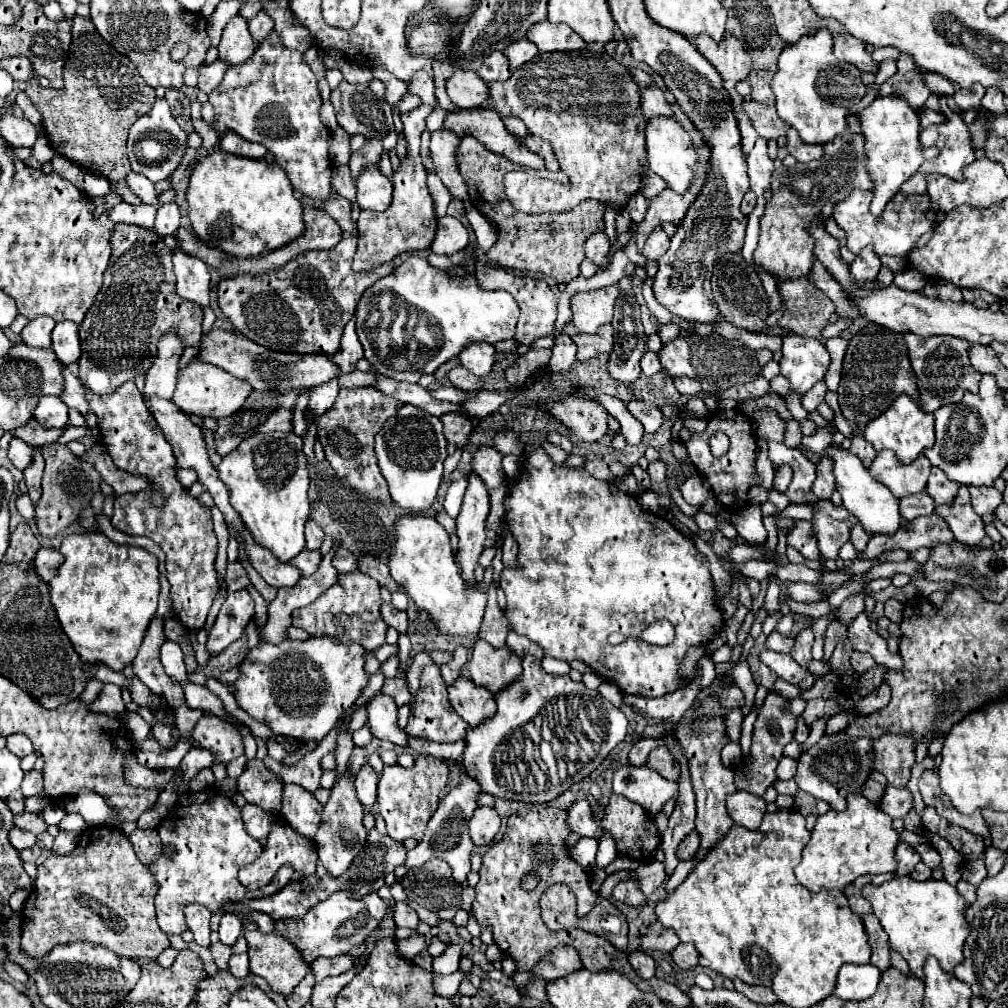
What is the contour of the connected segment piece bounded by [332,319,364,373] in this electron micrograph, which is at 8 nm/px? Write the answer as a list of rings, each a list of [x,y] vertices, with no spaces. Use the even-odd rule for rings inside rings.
[[[352,319],[346,327],[344,327],[344,333],[342,333],[342,343],[340,343],[340,351],[332,355],[332,361],[336,365],[340,365],[342,373],[350,373],[356,369],[356,363],[358,359],[364,357],[364,349],[362,349],[362,343],[358,341],[358,335],[356,335],[356,319]]]

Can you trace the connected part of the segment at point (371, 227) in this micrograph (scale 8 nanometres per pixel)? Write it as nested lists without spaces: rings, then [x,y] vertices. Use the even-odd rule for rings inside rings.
[[[420,105],[418,109],[402,115],[404,135],[408,141],[408,157],[402,159],[402,165],[394,173],[394,199],[392,199],[390,207],[384,213],[360,211],[360,217],[356,221],[356,225],[358,225],[358,251],[354,257],[366,261],[364,269],[378,267],[404,251],[428,249],[430,243],[434,241],[436,211],[434,211],[434,203],[432,203],[432,197],[426,187],[426,169],[420,159],[420,133],[426,129],[424,119],[428,117],[430,111],[432,111],[432,107]]]

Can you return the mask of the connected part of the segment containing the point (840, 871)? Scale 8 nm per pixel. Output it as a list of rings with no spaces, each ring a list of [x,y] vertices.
[[[848,795],[846,801],[846,811],[838,813],[830,809],[818,817],[812,837],[804,847],[802,861],[794,869],[796,879],[812,893],[818,893],[820,889],[844,891],[860,875],[892,873],[894,867],[898,867],[894,859],[898,835],[892,829],[892,817],[870,803],[864,795]]]

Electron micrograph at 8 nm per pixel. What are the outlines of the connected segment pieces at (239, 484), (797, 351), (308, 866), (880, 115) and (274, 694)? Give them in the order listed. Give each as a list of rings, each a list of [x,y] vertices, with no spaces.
[[[290,431],[290,433],[258,433],[248,439],[244,439],[230,455],[222,459],[218,465],[220,479],[230,489],[230,501],[234,503],[234,509],[242,515],[244,525],[260,543],[262,547],[270,549],[280,561],[290,561],[304,549],[304,523],[310,517],[310,501],[308,501],[308,465],[306,455],[302,451],[302,439]]]
[[[788,335],[782,345],[780,373],[790,381],[790,393],[786,395],[786,407],[796,421],[806,419],[802,407],[802,395],[820,379],[830,365],[830,355],[818,339],[804,339],[798,335]]]
[[[276,819],[276,823],[272,823],[272,827],[270,827],[270,835],[266,839],[266,845],[264,845],[264,851],[262,851],[260,859],[256,859],[254,863],[242,867],[240,873],[238,873],[238,879],[248,889],[260,889],[274,877],[274,873],[280,869],[280,865],[290,865],[294,869],[294,873],[300,879],[304,879],[304,877],[310,877],[310,875],[316,873],[316,861],[318,861],[318,851],[314,847],[314,841],[298,835],[282,819]]]
[[[898,95],[876,97],[866,109],[860,111],[862,135],[866,137],[866,157],[868,171],[876,181],[874,199],[870,203],[870,213],[880,215],[888,199],[900,191],[900,185],[912,177],[926,159],[938,155],[936,147],[922,147],[920,143],[920,121],[916,111]]]
[[[316,637],[308,641],[286,639],[278,645],[258,643],[258,647],[254,647],[240,665],[242,675],[234,683],[234,697],[244,711],[248,711],[256,721],[266,723],[276,735],[320,741],[336,725],[342,711],[346,711],[366,687],[368,675],[364,673],[364,653],[366,651],[360,645],[338,643],[332,637]]]

